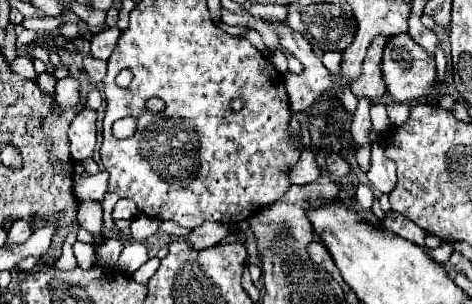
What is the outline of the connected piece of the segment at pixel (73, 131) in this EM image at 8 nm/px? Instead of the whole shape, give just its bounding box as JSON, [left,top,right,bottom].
[70,108,96,162]

